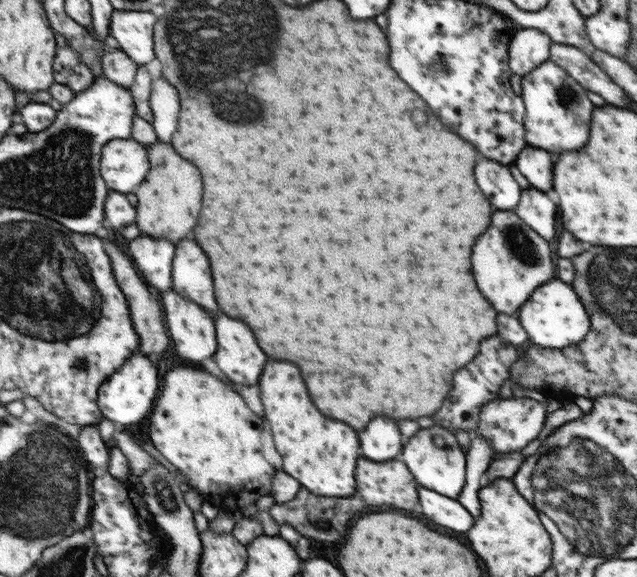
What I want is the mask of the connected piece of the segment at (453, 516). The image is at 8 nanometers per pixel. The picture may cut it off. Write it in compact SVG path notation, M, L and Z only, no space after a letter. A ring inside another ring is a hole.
M422 487L422 513L434 525L448 527L454 533L466 533L474 525L472 515L456 499L436 493L432 488Z

